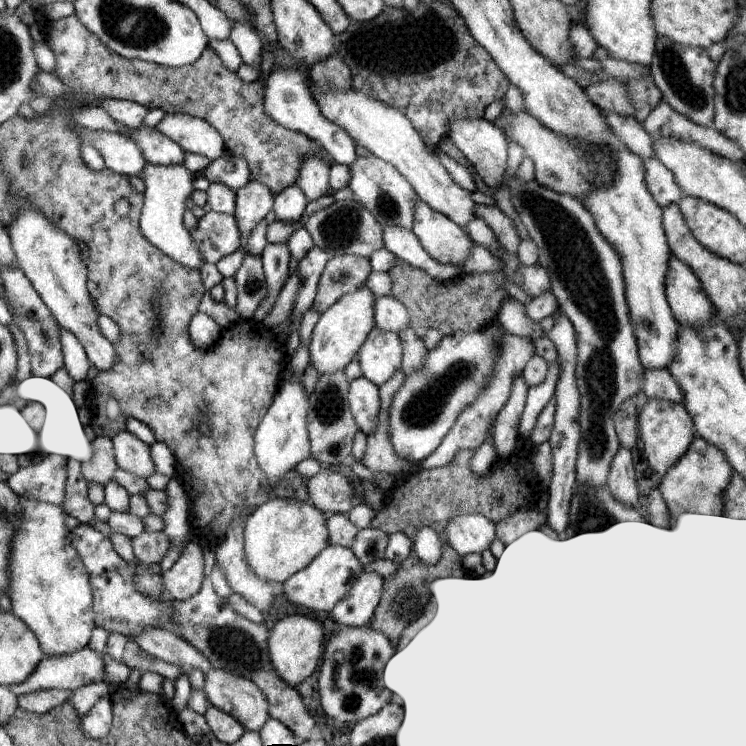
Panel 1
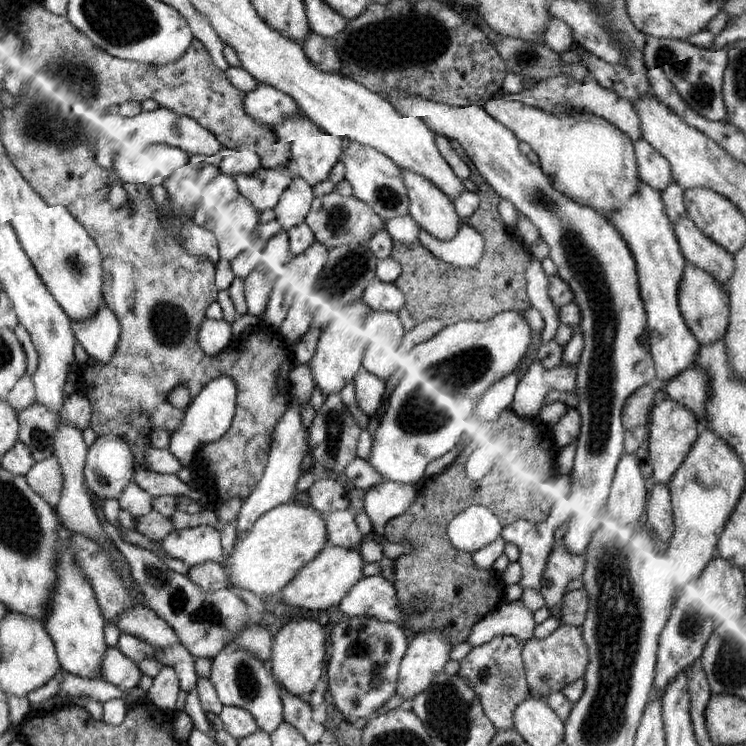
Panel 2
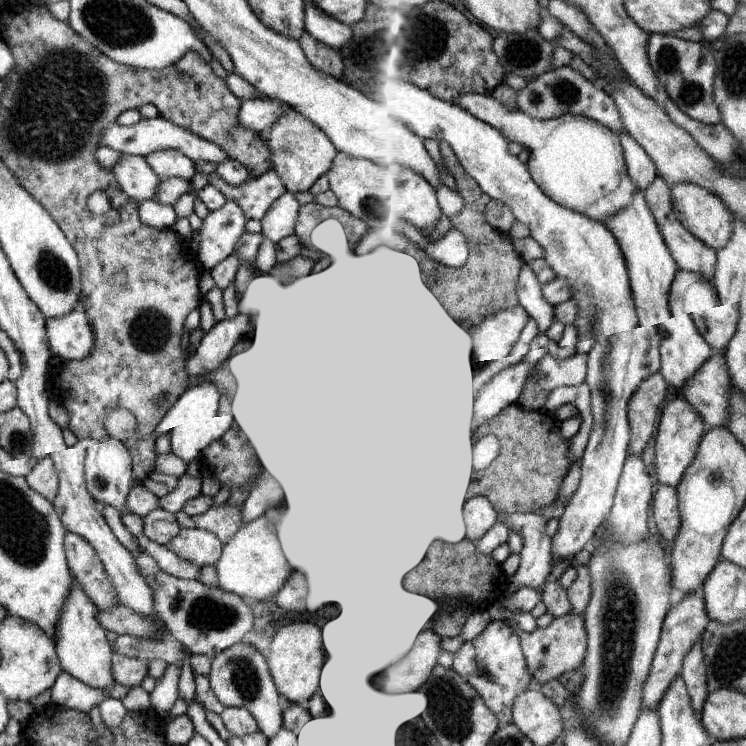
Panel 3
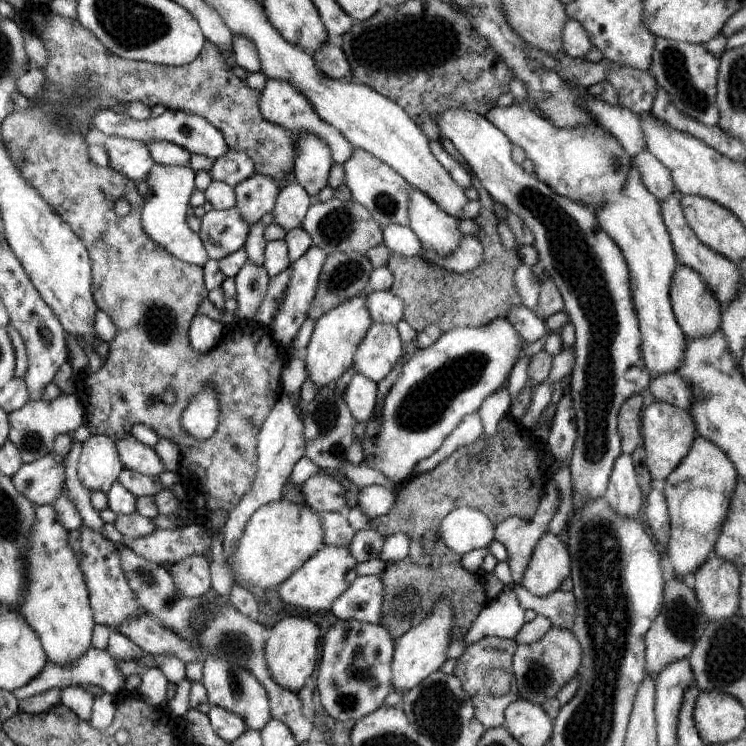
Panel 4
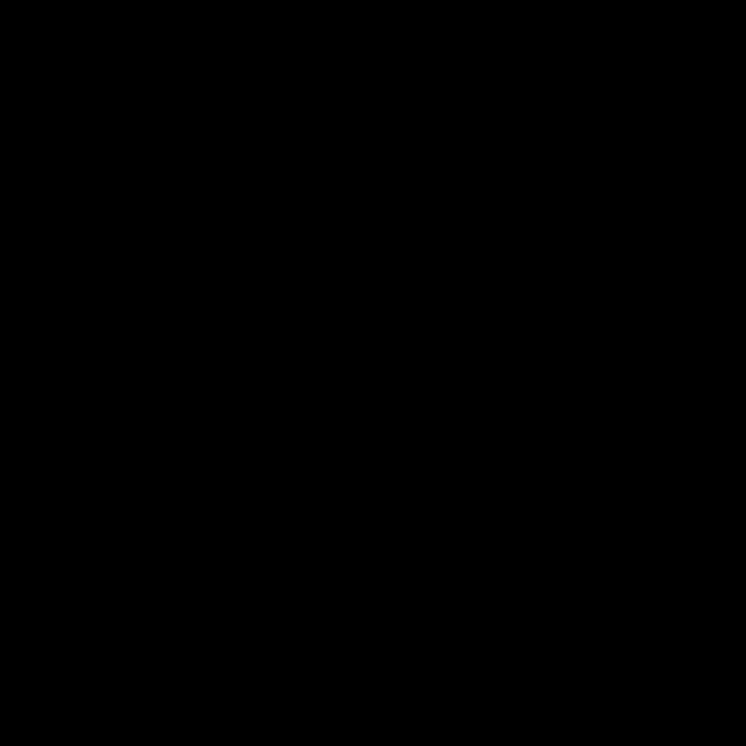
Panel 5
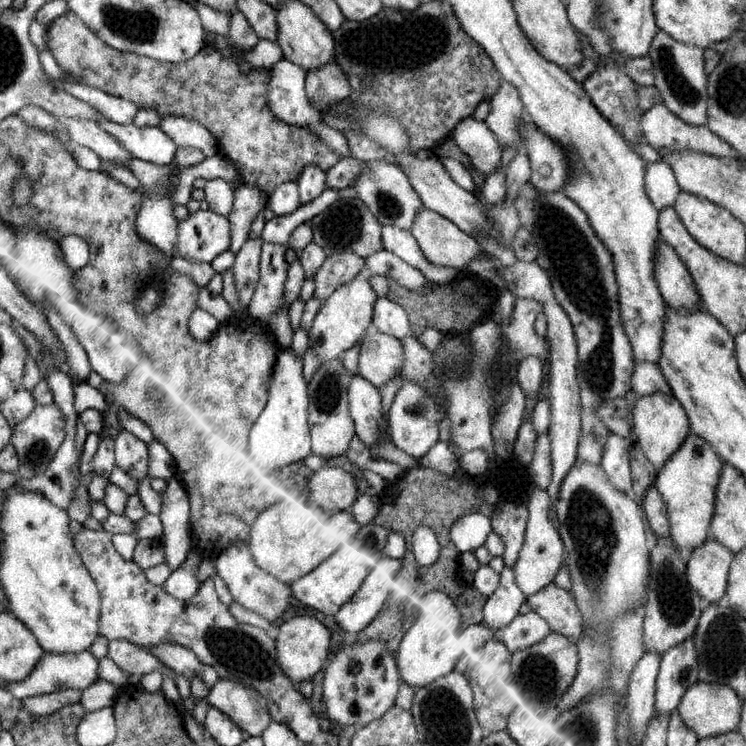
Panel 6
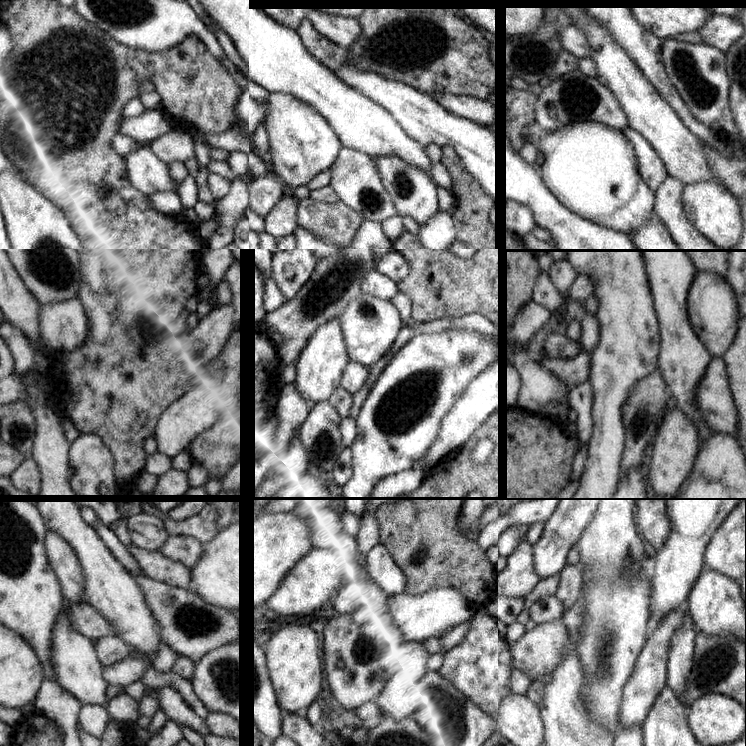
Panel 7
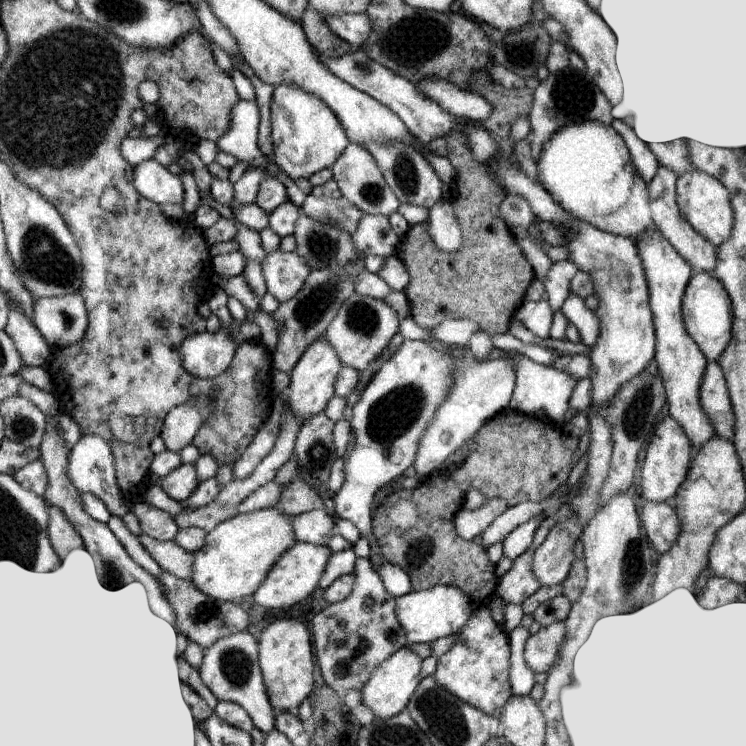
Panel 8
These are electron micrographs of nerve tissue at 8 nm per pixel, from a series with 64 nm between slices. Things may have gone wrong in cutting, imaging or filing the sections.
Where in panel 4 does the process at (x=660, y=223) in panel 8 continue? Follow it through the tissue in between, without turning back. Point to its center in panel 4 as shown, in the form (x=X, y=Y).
(x=722, y=276)

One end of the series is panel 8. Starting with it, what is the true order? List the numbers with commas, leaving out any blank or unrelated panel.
8, 7, 3, 2, 4, 1, 6

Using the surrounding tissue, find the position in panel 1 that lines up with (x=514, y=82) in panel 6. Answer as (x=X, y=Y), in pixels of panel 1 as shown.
(x=517, y=85)

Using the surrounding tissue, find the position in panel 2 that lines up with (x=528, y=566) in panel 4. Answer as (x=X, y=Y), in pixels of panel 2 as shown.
(x=538, y=567)

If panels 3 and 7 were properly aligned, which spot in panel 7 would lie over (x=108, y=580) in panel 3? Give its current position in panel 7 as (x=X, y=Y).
(x=91, y=586)

